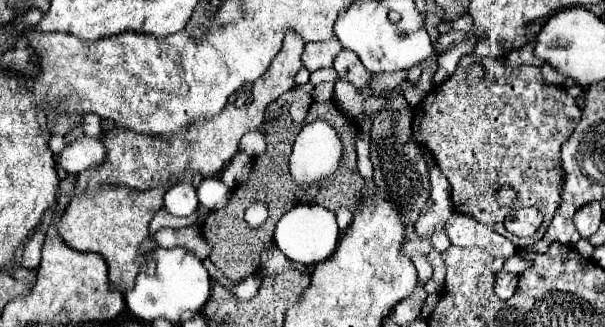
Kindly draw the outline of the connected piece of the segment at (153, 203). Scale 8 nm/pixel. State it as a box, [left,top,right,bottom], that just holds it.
[58,184,168,290]

